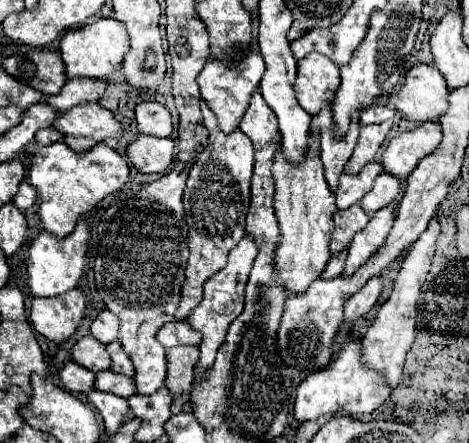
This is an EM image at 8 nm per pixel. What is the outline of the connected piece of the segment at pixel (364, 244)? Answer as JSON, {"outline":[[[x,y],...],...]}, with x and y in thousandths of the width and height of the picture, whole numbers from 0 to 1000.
{"outline":[[[817,467],[795,481],[783,512],[765,521],[744,553],[744,576],[740,576],[740,598],[736,598],[731,621],[753,616],[812,558],[812,549],[821,544],[821,535],[829,530],[838,512],[838,499],[842,499],[838,467]]]}

